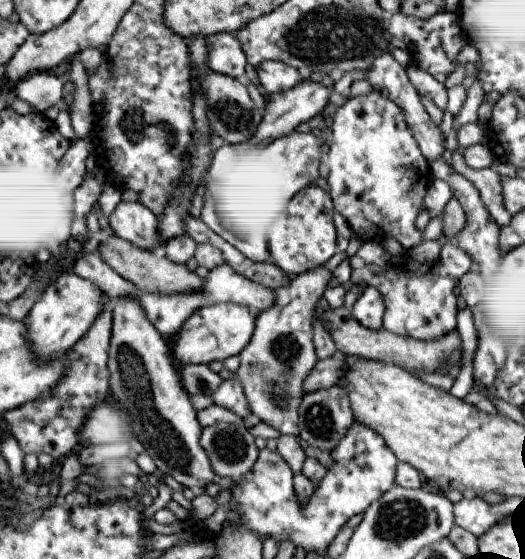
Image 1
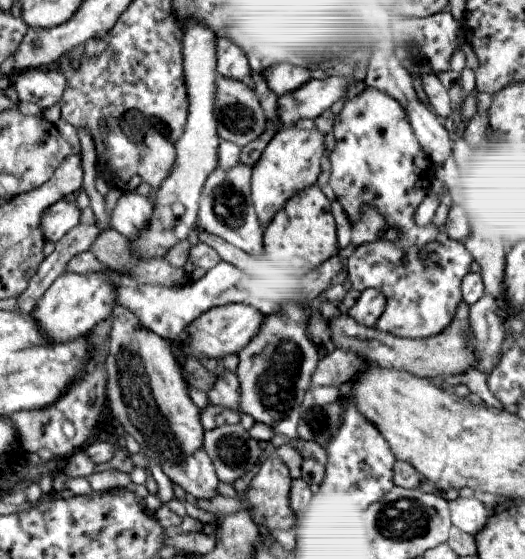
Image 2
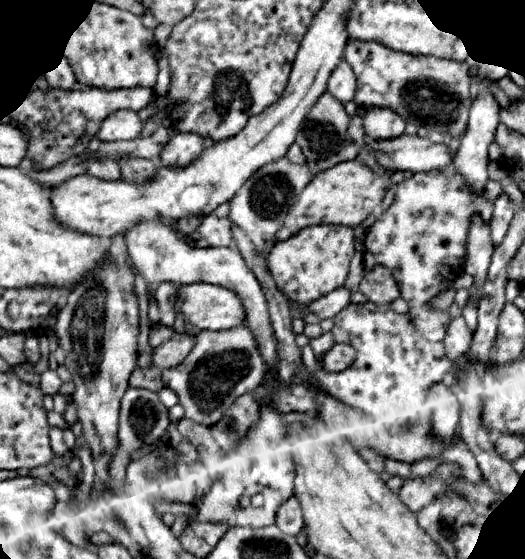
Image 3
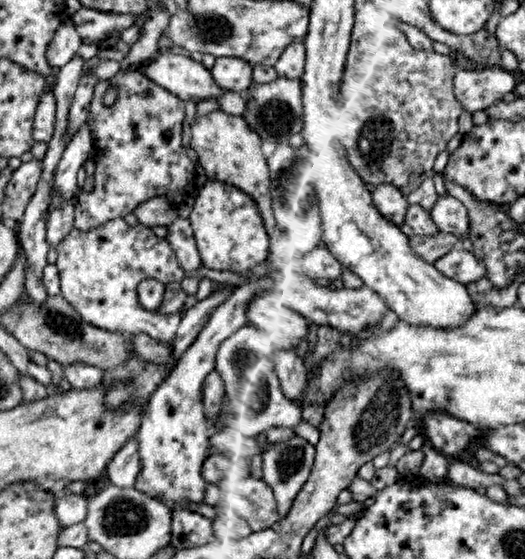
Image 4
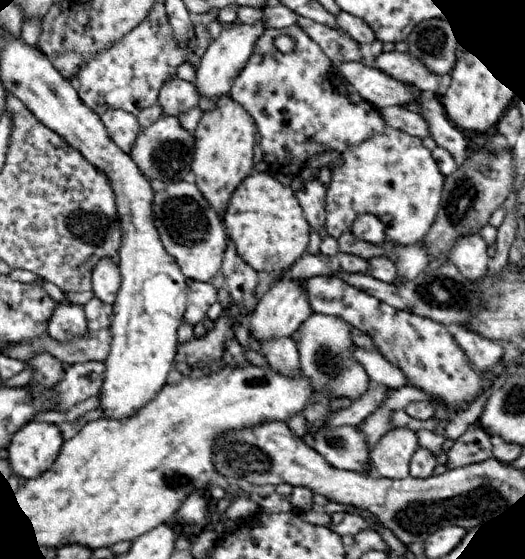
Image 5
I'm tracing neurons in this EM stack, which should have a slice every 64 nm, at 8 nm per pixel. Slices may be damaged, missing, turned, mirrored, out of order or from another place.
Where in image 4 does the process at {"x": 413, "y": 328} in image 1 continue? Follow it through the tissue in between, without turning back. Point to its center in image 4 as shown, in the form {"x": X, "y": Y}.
{"x": 98, "y": 270}

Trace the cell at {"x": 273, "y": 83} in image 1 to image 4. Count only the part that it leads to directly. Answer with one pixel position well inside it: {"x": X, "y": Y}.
{"x": 231, "y": 74}

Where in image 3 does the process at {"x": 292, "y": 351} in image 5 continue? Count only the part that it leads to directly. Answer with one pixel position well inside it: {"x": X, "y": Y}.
{"x": 168, "y": 356}

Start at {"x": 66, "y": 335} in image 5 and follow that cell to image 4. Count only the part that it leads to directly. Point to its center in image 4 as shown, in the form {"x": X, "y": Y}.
{"x": 448, "y": 215}

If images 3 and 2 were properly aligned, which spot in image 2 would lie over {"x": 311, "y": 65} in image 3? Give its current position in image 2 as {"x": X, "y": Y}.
{"x": 199, "y": 66}

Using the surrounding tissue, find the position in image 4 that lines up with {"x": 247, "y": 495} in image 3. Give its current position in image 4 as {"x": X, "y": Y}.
{"x": 171, "y": 470}

